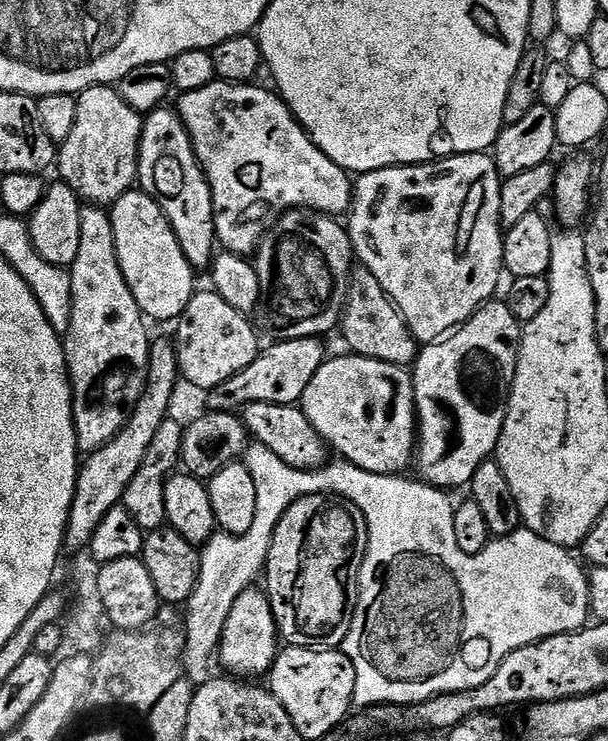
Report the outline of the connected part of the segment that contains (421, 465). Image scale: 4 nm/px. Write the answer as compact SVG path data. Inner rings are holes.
M489 302L447 338L419 349L412 373L412 397L416 399L418 451L414 456L415 475L423 483L441 490L471 485L478 466L496 451L496 443L508 410L512 375L516 373L516 353L522 324L510 314L507 303Z

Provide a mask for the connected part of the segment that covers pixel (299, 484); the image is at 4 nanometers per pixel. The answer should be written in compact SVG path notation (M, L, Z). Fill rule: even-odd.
M253 443L245 449L244 463L254 478L255 490L258 493L257 509L254 516L254 524L268 524L268 535L273 536L282 514L294 502L303 496L333 496L352 504L356 496L356 488L364 488L364 480L360 476L368 476L371 472L362 470L348 461L339 461L340 464L327 463L315 469L299 469L286 465L268 447Z

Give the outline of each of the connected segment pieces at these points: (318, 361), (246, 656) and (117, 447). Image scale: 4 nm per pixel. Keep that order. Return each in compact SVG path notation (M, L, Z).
M315 337L284 340L261 351L255 362L234 378L208 390L207 406L211 412L235 413L248 404L266 402L268 405L295 405L305 394L306 386L314 378L326 359L320 349L321 341Z
M253 586L246 589L238 596L230 614L224 623L222 638L218 649L218 660L221 660L229 668L231 675L236 678L260 678L263 674L271 673L272 663L276 660L278 651L278 633L276 630L276 619L272 613L272 601L268 599L263 591L259 592L259 587Z
M156 337L148 349L148 372L145 376L145 389L140 396L140 404L133 407L127 425L103 448L91 453L77 475L75 497L72 499L71 514L68 516L68 529L65 532L65 547L77 552L91 545L93 532L109 510L117 507L123 499L126 485L138 472L146 450L154 440L154 434L168 417L172 390L180 379L175 341L171 338Z

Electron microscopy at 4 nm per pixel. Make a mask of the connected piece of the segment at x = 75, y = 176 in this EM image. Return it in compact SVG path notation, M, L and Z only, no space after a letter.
M95 84L76 96L76 117L70 138L58 148L59 179L69 184L88 206L111 206L118 198L133 191L138 177L141 113L129 107L115 87Z

